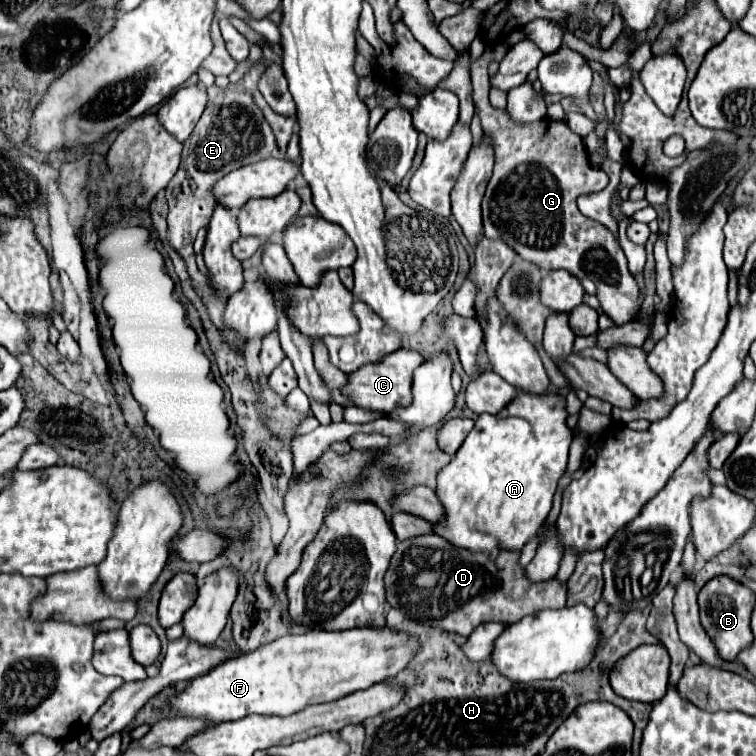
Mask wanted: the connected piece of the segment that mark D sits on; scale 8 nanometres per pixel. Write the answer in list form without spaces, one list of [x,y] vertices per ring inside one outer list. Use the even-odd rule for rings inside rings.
[[[434,533],[398,541],[398,549],[384,575],[386,601],[426,627],[440,627],[464,637],[480,623],[496,621],[512,625],[542,609],[564,607],[566,585],[556,579],[530,583],[518,565],[518,557],[518,553],[502,551],[496,561],[490,561],[484,553],[470,553],[448,545],[446,539]]]

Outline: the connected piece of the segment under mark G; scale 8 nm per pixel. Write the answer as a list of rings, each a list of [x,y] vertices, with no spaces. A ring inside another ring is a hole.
[[[496,41],[496,45],[486,45],[484,55],[472,65],[474,105],[478,109],[478,119],[482,123],[486,139],[490,141],[490,145],[494,143],[494,173],[492,173],[492,179],[488,183],[486,195],[482,199],[484,237],[488,237],[492,241],[506,241],[506,245],[512,247],[512,251],[518,253],[518,257],[532,261],[546,271],[566,269],[568,273],[572,273],[580,279],[586,275],[588,279],[592,279],[596,283],[596,289],[598,289],[596,297],[602,305],[602,311],[616,325],[636,321],[638,313],[640,313],[640,299],[638,299],[640,287],[634,281],[634,277],[628,273],[626,257],[624,257],[622,247],[618,245],[616,235],[608,227],[604,227],[602,223],[584,217],[576,207],[578,195],[601,191],[609,183],[608,175],[602,169],[590,167],[582,137],[576,135],[574,131],[570,131],[570,127],[564,121],[552,121],[546,117],[544,121],[538,121],[538,123],[520,125],[520,123],[510,121],[506,111],[494,109],[488,103],[488,91],[490,91],[490,83],[488,83],[490,77],[486,71],[488,61],[492,61],[492,59],[502,61],[506,51],[508,51],[508,45],[504,41]]]

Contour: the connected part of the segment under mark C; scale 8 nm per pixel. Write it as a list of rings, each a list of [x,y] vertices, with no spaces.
[[[398,349],[390,355],[386,355],[376,365],[364,365],[360,371],[348,375],[348,385],[344,387],[344,393],[354,399],[354,403],[368,411],[378,413],[390,413],[394,407],[402,405],[408,407],[412,403],[412,375],[414,369],[420,367],[426,361],[424,355],[420,355],[414,349]]]

